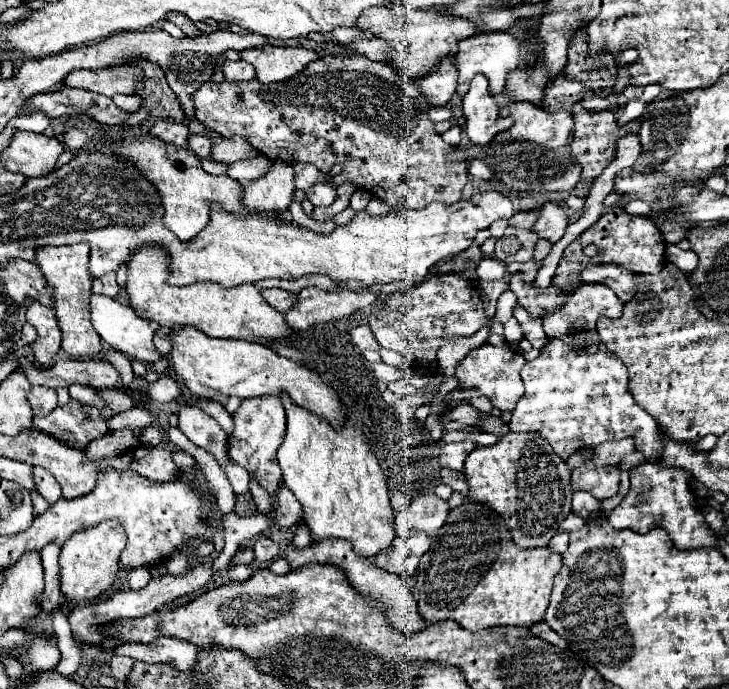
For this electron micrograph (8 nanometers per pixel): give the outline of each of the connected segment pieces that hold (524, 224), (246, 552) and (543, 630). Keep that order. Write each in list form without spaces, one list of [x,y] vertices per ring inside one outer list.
[[[540,210],[516,212],[516,214],[508,220],[508,224],[510,224],[510,226],[520,226],[520,228],[532,228],[532,224],[534,224],[536,218],[538,218],[538,214],[540,214]]]
[[[242,548],[238,550],[232,560],[230,560],[230,566],[236,566],[236,564],[252,564],[254,561],[254,551],[252,548]]]
[[[540,622],[540,624],[534,624],[532,628],[530,628],[530,632],[534,634],[534,636],[538,636],[538,638],[542,638],[542,640],[546,640],[546,642],[550,642],[550,644],[554,644],[554,646],[558,646],[558,648],[566,648],[566,640],[562,638],[562,636],[558,636],[550,626],[546,626],[544,622]]]

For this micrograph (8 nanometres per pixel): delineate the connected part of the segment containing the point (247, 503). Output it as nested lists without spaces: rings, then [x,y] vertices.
[[[242,494],[242,496],[236,496],[236,510],[234,510],[238,516],[250,516],[256,512],[256,506],[254,506],[254,500],[250,494]]]

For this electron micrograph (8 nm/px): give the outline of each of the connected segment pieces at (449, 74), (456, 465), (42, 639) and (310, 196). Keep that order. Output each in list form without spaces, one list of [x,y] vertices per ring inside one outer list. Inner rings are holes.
[[[454,58],[442,60],[438,68],[426,76],[426,80],[418,80],[418,86],[422,88],[422,94],[432,106],[444,106],[452,100],[456,86],[458,86],[458,72],[454,66]]]
[[[465,440],[466,442],[458,442],[458,444],[444,444],[442,452],[438,456],[440,466],[446,466],[450,470],[464,470],[464,462],[468,458],[468,454],[478,448],[476,442]]]
[[[34,636],[28,650],[20,650],[16,656],[18,660],[22,660],[28,672],[52,670],[60,662],[60,650],[56,646],[56,640],[46,636]]]
[[[318,182],[306,190],[306,200],[314,206],[330,206],[336,196],[336,188],[330,182]]]

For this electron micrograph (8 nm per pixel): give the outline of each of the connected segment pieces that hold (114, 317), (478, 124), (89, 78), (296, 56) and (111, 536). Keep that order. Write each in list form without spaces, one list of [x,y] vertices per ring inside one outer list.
[[[92,294],[90,298],[90,311],[91,322],[94,326],[94,330],[100,334],[100,338],[110,344],[112,348],[124,352],[126,356],[130,358],[136,358],[136,360],[142,360],[142,362],[156,362],[162,358],[162,354],[156,350],[152,338],[156,334],[156,330],[160,328],[156,322],[152,320],[144,320],[140,318],[132,306],[126,306],[126,304],[120,304],[118,300],[114,298],[106,298],[106,296],[98,296],[98,294]]]
[[[482,74],[474,76],[462,104],[466,118],[466,134],[476,146],[490,144],[498,132],[504,132],[512,126],[510,118],[500,116],[500,110],[488,90],[488,80]]]
[[[138,66],[114,70],[74,70],[64,80],[64,86],[68,88],[92,90],[108,98],[112,98],[114,94],[134,94],[138,90],[136,84],[142,84],[142,72],[138,72]]]
[[[262,46],[248,48],[240,52],[242,60],[256,68],[256,80],[262,84],[284,82],[288,78],[298,76],[310,62],[316,62],[320,56],[314,50],[304,46],[296,48],[278,48],[278,46]]]
[[[106,520],[94,528],[76,532],[60,552],[60,592],[68,600],[94,600],[112,588],[118,576],[118,560],[126,546],[126,532],[114,520]]]

